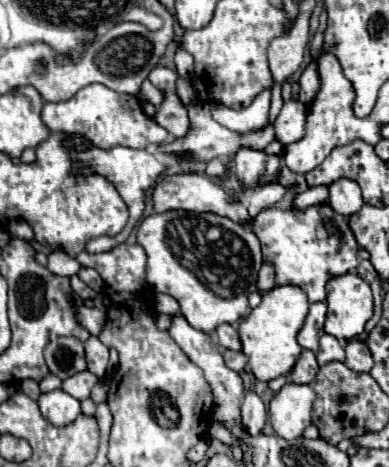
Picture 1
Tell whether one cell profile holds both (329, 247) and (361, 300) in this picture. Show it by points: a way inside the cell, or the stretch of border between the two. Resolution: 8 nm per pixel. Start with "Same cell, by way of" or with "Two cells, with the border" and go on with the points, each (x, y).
Two cells, with the border (326, 301), (326, 287), (329, 283), (329, 280), (338, 278), (339, 276), (347, 275), (350, 272), (355, 272)

